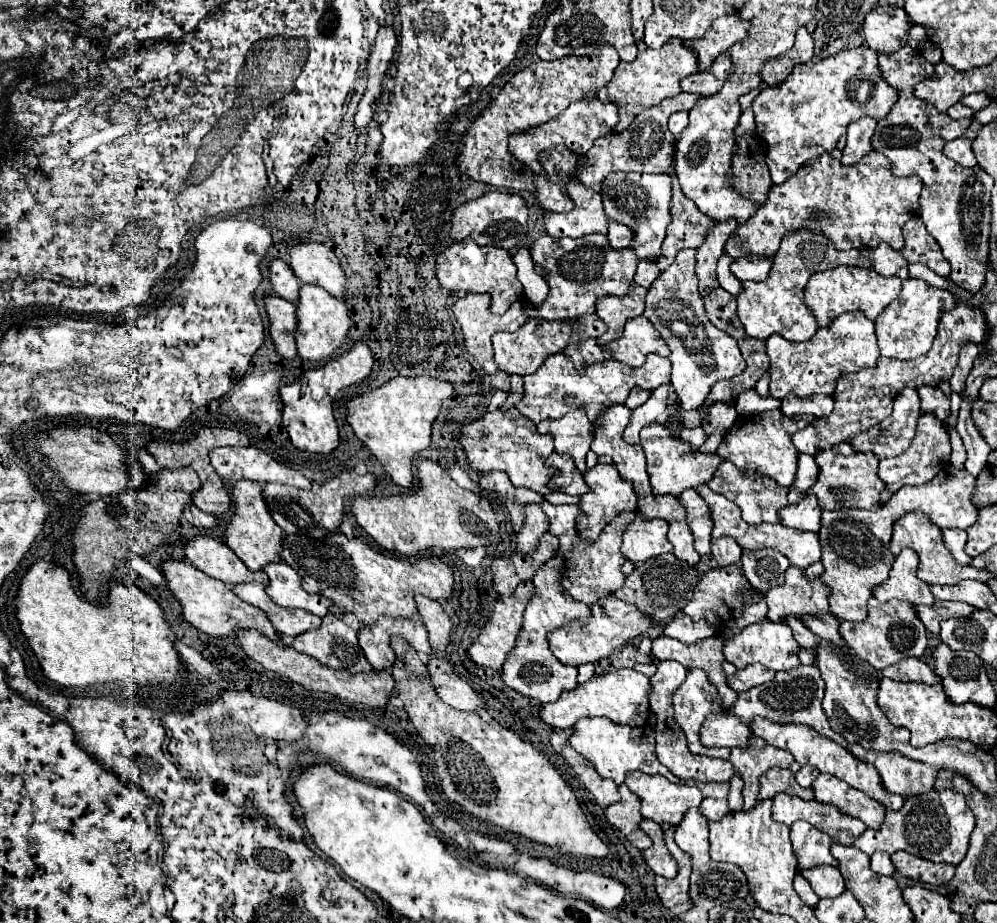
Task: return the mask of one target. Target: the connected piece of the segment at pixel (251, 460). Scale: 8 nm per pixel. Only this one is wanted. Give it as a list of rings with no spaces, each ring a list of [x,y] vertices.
[[[255,445],[249,447],[215,447],[209,451],[211,465],[215,471],[227,479],[229,483],[235,483],[239,479],[251,479],[251,481],[275,481],[299,489],[311,489],[311,483],[307,477],[303,477],[299,471],[277,463],[271,455],[263,453]]]

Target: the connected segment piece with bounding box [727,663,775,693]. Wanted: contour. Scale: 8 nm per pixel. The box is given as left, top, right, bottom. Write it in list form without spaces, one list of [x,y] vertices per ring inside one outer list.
[[[757,663],[757,665],[749,665],[745,669],[739,669],[733,677],[727,677],[727,683],[731,685],[731,689],[741,693],[741,691],[747,691],[747,689],[751,689],[755,685],[771,681],[773,675],[775,675],[775,671],[771,671],[765,665]]]

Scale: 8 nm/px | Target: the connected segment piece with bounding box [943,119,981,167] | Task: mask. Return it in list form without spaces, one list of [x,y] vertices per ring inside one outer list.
[[[973,119],[971,125],[969,125],[969,129],[961,137],[957,137],[957,139],[953,139],[953,141],[949,141],[945,145],[945,151],[943,153],[947,153],[955,163],[959,163],[963,167],[977,165],[977,161],[973,157],[973,151],[971,151],[971,143],[973,143],[973,139],[975,139],[975,135],[977,135],[979,129],[981,129],[979,121]]]

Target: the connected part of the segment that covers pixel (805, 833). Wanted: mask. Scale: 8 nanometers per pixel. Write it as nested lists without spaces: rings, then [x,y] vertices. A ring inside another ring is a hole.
[[[797,821],[791,827],[791,843],[797,857],[797,869],[809,869],[815,865],[837,865],[829,851],[829,845],[835,841],[813,825],[807,825],[807,821]]]

